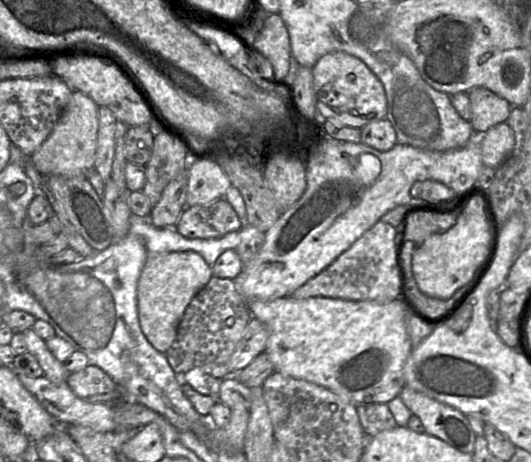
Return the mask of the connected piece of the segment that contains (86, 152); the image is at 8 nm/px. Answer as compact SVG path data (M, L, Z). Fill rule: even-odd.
M73 90L52 132L30 157L41 175L77 176L86 175L93 170L97 148L98 111L99 106L89 96Z

